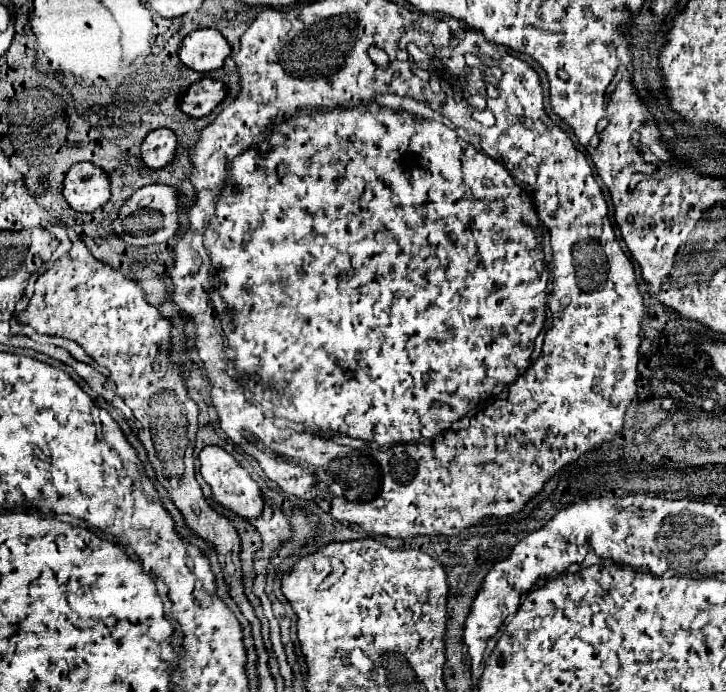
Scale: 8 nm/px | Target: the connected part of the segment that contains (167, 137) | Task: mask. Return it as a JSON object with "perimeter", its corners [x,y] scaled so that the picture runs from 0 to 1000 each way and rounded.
{"perimeter":[[[213,186],[202,195],[194,212],[194,227],[202,241],[227,241],[241,230],[244,195],[236,186]]]}

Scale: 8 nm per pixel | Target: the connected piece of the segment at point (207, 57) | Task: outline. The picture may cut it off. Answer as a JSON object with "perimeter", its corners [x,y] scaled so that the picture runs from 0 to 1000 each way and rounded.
{"perimeter":[[[271,42],[260,48],[247,71],[249,88],[277,105],[304,100],[315,77],[318,65],[299,42]]]}

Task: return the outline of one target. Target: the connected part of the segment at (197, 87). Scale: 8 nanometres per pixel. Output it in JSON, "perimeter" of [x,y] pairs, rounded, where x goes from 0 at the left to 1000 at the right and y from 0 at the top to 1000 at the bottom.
{"perimeter":[[[282,111],[258,129],[258,134],[249,143],[249,155],[252,160],[258,160],[258,166],[282,169],[310,143],[310,137],[313,126],[307,117]]]}

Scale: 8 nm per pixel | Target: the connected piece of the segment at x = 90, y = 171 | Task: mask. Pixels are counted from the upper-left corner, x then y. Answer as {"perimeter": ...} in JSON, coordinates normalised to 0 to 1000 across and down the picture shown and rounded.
{"perimeter":[[[106,236],[90,256],[87,282],[103,305],[128,308],[153,285],[150,253],[128,236]]]}

